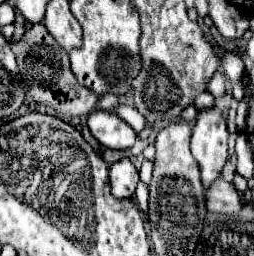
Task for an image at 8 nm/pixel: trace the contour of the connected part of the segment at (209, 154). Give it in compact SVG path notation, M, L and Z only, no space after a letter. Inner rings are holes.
M217 107L205 109L197 115L197 123L193 127L191 151L199 163L203 191L207 193L215 179L223 175L223 167L227 163L227 125Z

